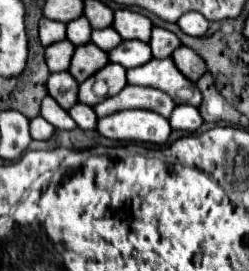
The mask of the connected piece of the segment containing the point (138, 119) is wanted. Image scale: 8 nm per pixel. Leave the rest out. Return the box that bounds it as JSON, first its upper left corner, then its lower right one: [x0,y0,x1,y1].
[96,109,172,145]

